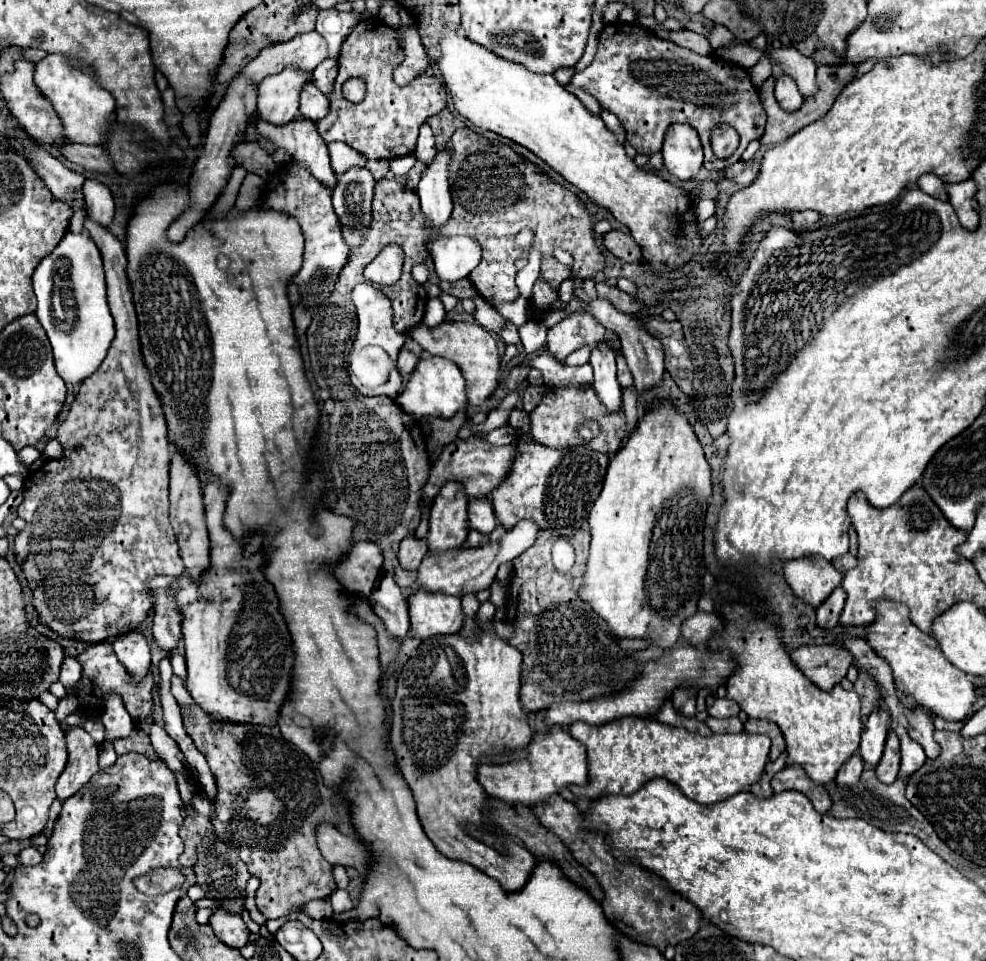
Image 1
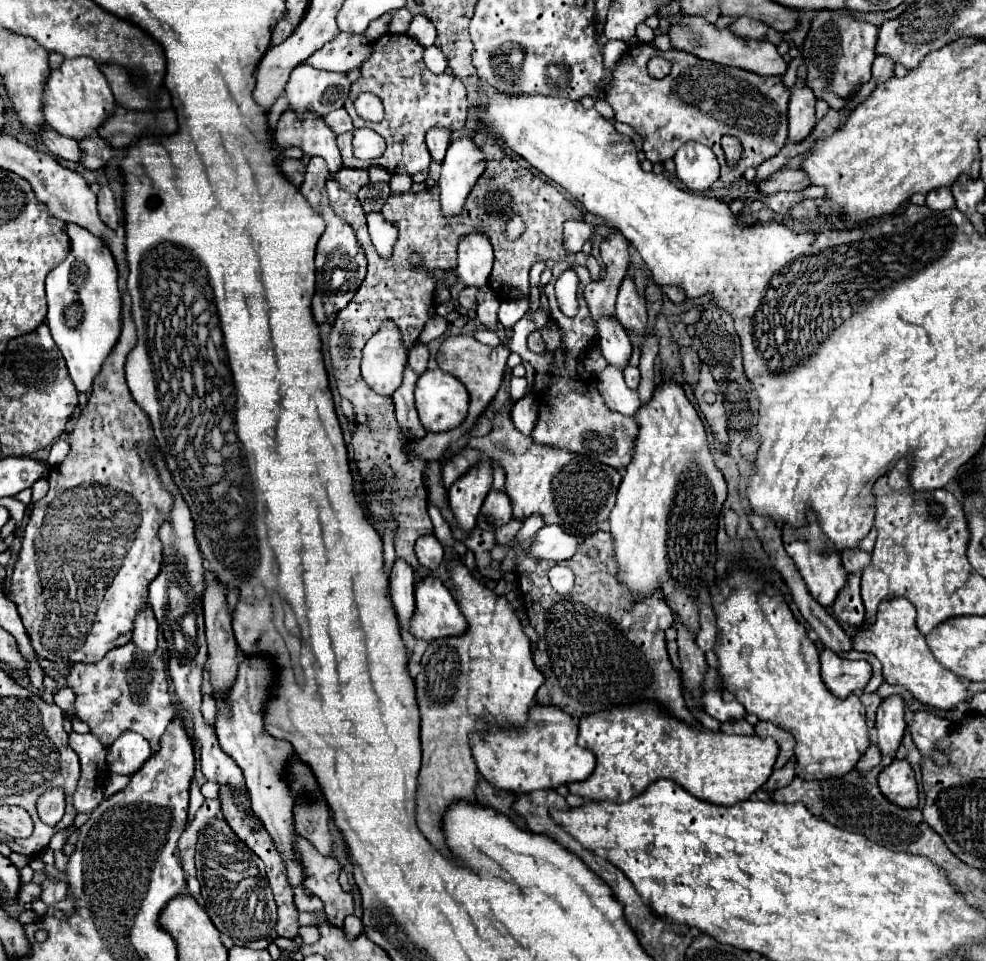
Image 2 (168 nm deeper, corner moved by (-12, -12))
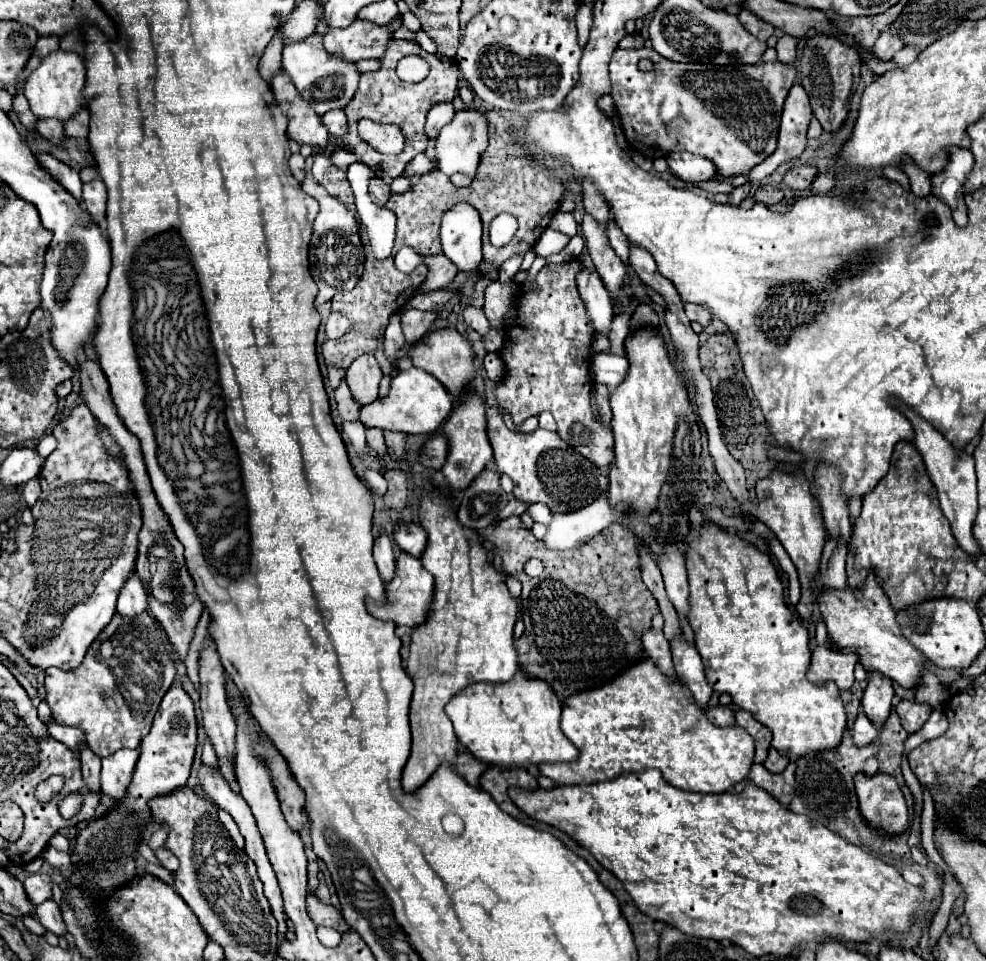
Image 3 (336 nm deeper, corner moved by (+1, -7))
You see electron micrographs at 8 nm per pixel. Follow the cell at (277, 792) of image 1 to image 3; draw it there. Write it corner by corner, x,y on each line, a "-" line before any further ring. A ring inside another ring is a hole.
309,895
309,915
317,925
331,927
339,933
351,931
351,927
345,925
345,919
341,917
341,913
335,911
331,905
323,905
315,895

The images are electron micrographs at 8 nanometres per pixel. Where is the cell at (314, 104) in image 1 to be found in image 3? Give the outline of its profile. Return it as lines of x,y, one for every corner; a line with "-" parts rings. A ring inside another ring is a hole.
339,109
329,111
321,119
323,119
323,125
329,129
331,135
335,135
335,137
347,135
347,117
343,111
339,111

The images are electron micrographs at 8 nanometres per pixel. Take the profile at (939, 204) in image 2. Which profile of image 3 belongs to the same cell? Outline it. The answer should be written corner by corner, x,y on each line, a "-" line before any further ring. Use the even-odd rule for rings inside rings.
913,161
903,163
903,171
905,171
905,175
907,175
909,181
911,181
911,191
913,191
917,197
925,197
925,195
931,193
929,175
927,175
925,171
921,171

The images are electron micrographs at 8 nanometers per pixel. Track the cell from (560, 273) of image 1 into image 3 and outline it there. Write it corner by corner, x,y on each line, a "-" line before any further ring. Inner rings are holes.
569,261
561,265
545,265
537,277
531,281
527,289
521,289
505,315
503,331
507,341
503,343
499,355
507,365
505,379
497,385
495,397
499,409
505,409
513,423
523,423
525,419
539,415
539,411
551,411
557,423
557,433
563,441
573,445
577,453
589,457
589,461
597,467
607,467
613,463
613,435
609,427
603,427
591,411
591,389
593,379
589,373
591,359
591,343
593,343
593,323
589,321
587,309
579,297
575,275
583,265
579,261

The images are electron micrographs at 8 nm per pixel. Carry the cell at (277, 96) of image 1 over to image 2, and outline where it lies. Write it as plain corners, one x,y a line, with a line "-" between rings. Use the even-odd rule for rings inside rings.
302,64
292,70
284,96
288,100
288,108
298,118
308,112
324,116
330,110
344,106
348,90
350,82
346,74
324,72

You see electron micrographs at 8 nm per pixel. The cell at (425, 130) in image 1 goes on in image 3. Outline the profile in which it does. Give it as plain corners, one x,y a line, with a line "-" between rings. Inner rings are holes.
437,103
433,105
433,109
429,109
427,113
427,123
425,123
425,133
429,139
435,139
439,135
439,131
453,119
455,109
451,103

